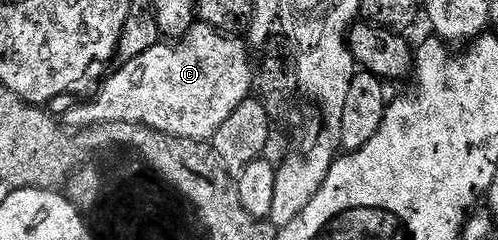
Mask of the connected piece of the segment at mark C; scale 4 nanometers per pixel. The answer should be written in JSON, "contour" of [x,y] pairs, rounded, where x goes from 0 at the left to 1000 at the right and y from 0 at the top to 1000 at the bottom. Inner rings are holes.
{"contour":[[[396,88],[353,188],[339,171],[313,179],[295,204],[295,221],[279,221],[271,254],[241,267],[233,283],[237,296],[205,354],[203,383],[181,429],[149,454],[153,525],[169,538],[189,529],[193,513],[275,513],[329,563],[426,583],[440,521],[480,454],[488,417],[502,408],[512,363],[512,263],[500,250],[502,200],[460,146],[466,142],[444,133],[422,96]]]}

